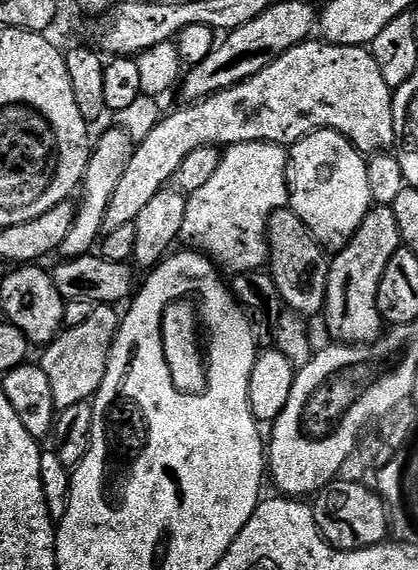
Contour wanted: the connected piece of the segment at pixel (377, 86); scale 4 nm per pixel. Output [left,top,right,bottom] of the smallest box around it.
[102,40,396,235]

